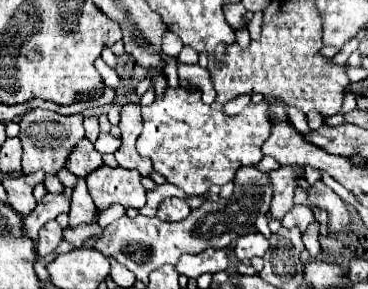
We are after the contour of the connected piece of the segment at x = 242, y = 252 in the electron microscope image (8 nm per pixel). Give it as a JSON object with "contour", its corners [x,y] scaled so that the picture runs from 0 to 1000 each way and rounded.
{"contour":[[[682,806],[682,813],[660,813],[644,834],[639,882],[644,882],[644,896],[666,903],[682,889],[715,889],[726,862],[731,862],[731,834],[709,806]]]}

